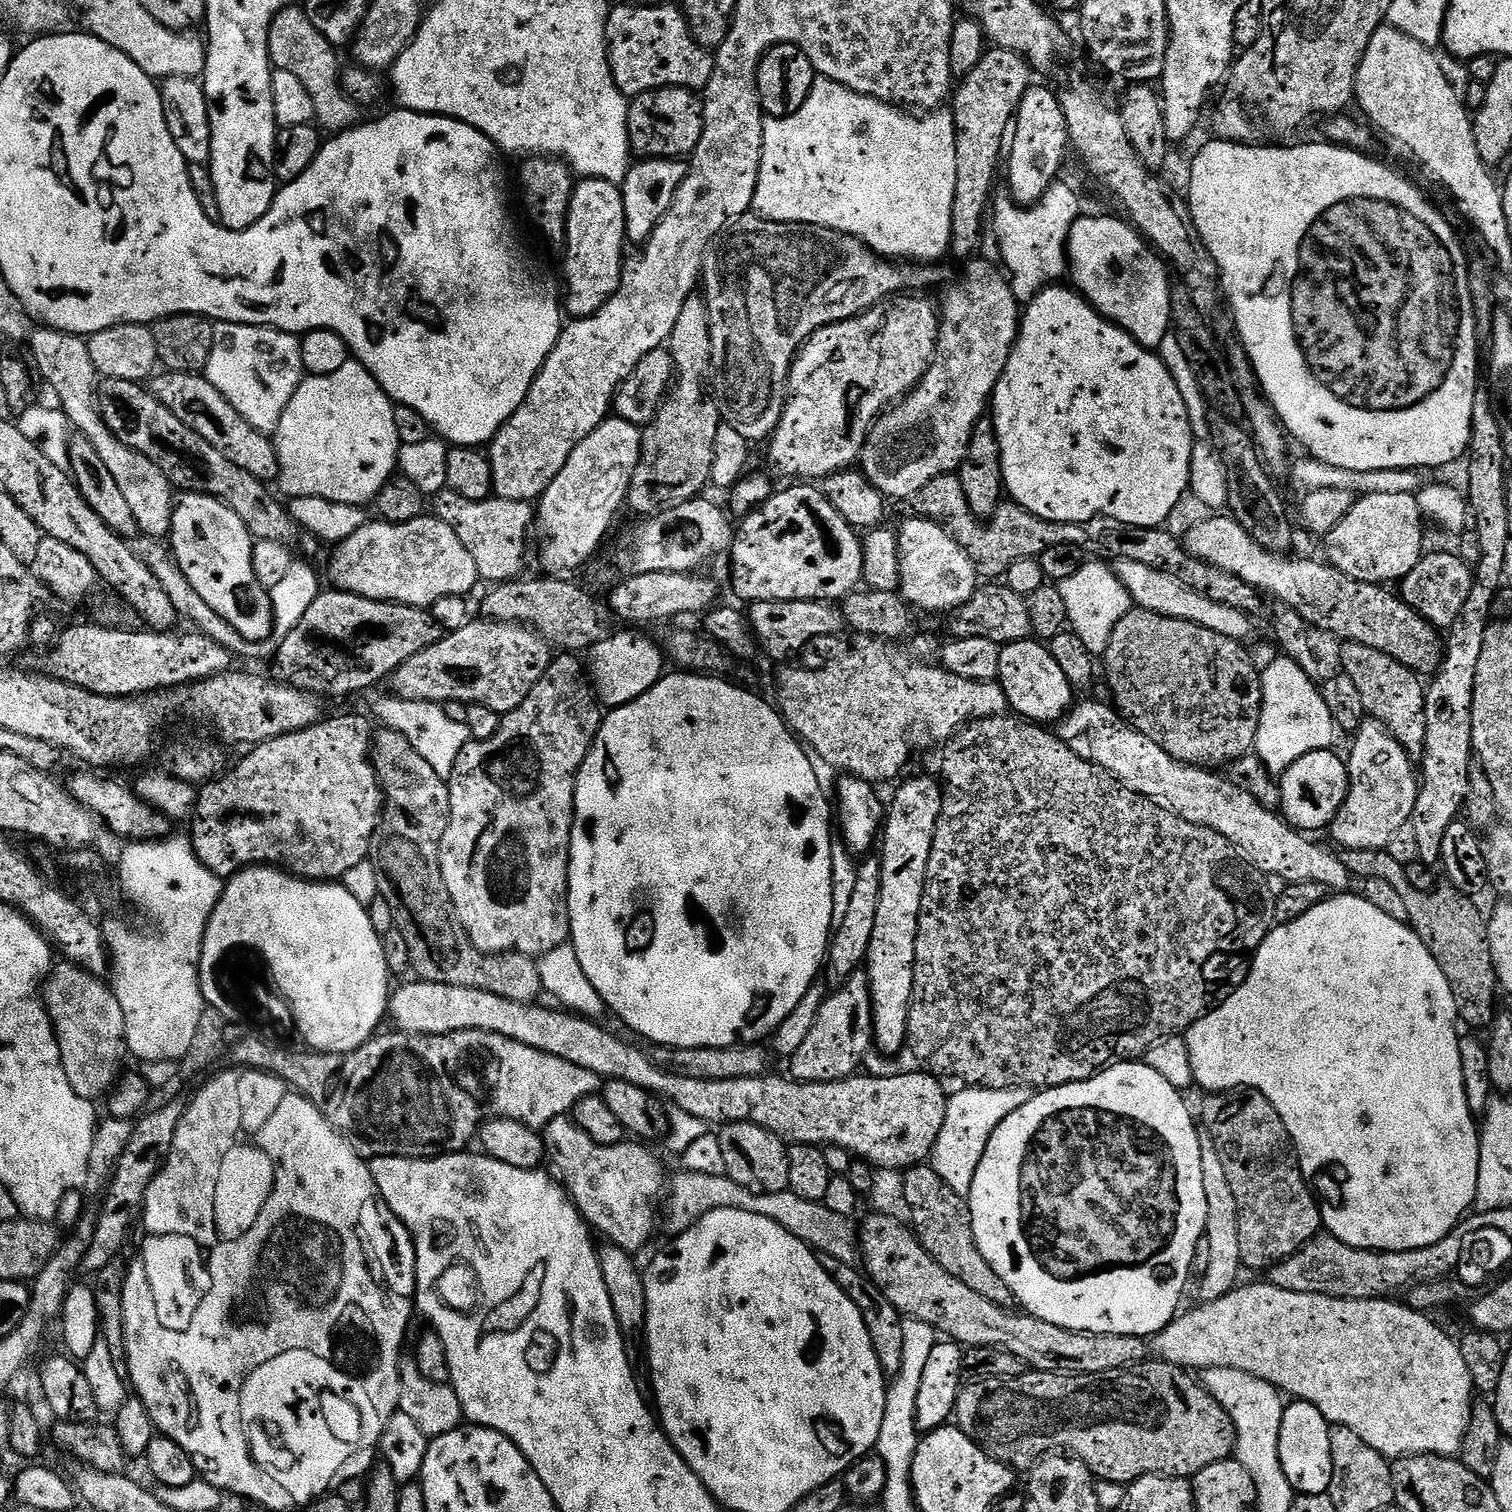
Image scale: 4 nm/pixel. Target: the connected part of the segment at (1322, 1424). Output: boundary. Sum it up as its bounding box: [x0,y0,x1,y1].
[1279,1400,1333,1495]

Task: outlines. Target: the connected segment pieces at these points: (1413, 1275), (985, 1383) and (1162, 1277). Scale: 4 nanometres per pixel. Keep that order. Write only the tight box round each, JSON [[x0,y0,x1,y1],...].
[[1268,1228,1466,1300],[954,1358,1236,1486],[967,1062,1210,1338]]

